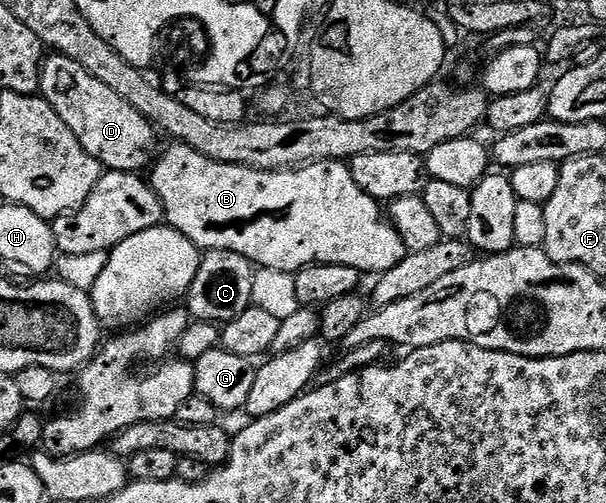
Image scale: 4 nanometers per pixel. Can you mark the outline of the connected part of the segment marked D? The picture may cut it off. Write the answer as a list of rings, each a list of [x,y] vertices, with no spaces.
[[[51,54],[44,59],[40,78],[40,95],[64,120],[78,143],[97,159],[107,170],[140,173],[154,159],[157,132],[135,108],[130,107],[121,96],[89,75],[77,61],[63,54]]]

